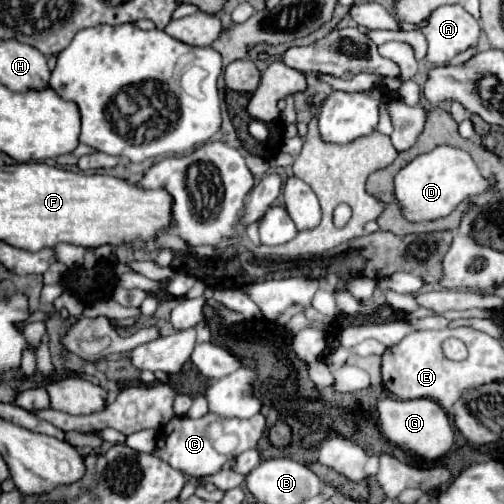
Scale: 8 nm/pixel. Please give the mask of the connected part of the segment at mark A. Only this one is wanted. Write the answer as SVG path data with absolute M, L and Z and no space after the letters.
M460 4L436 8L420 32L428 40L426 60L442 66L448 64L458 52L474 46L480 36L480 24Z

